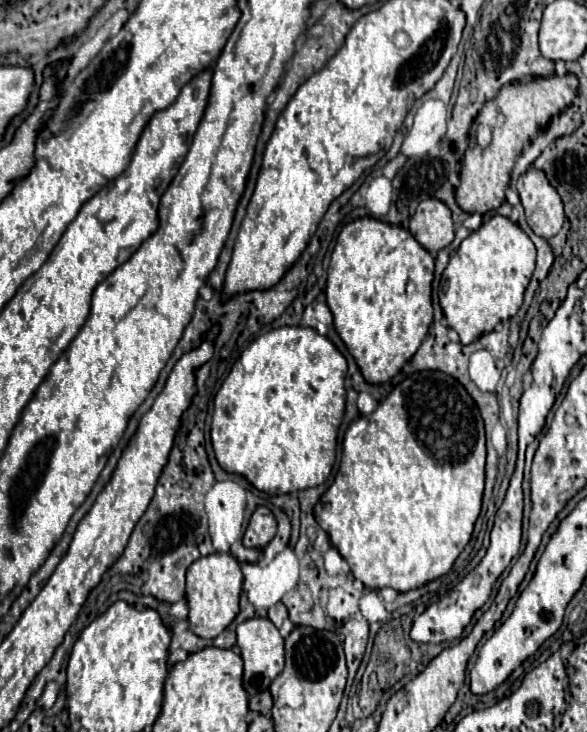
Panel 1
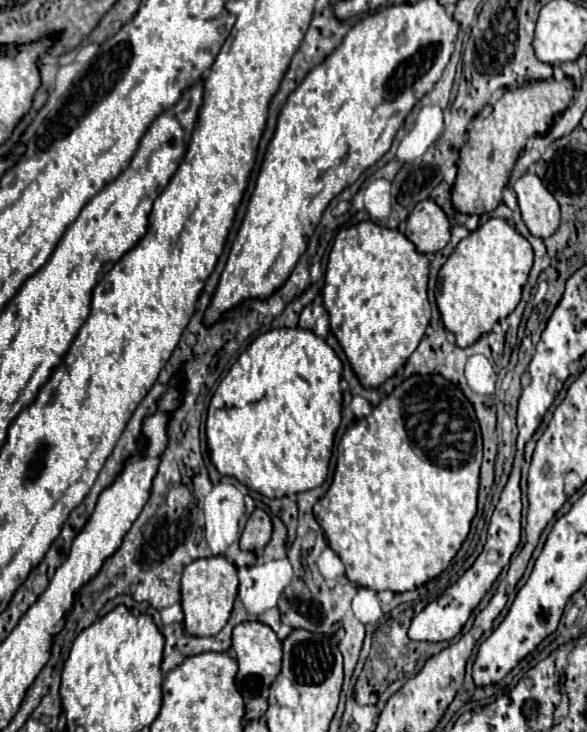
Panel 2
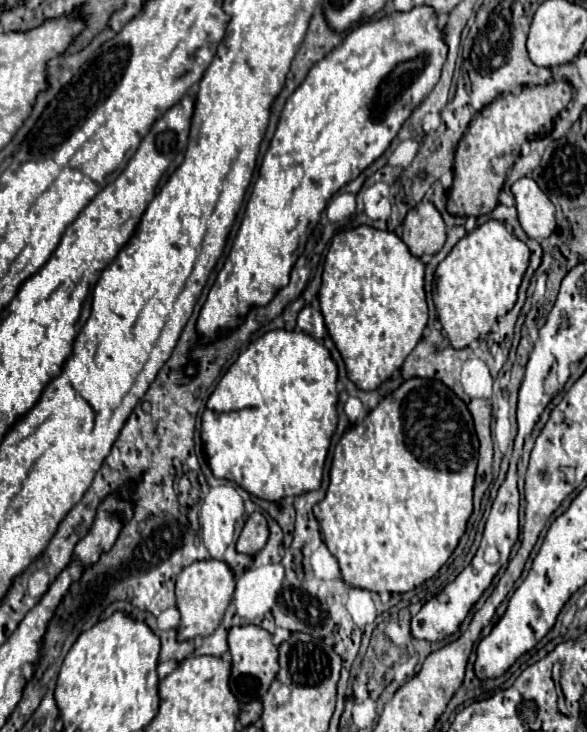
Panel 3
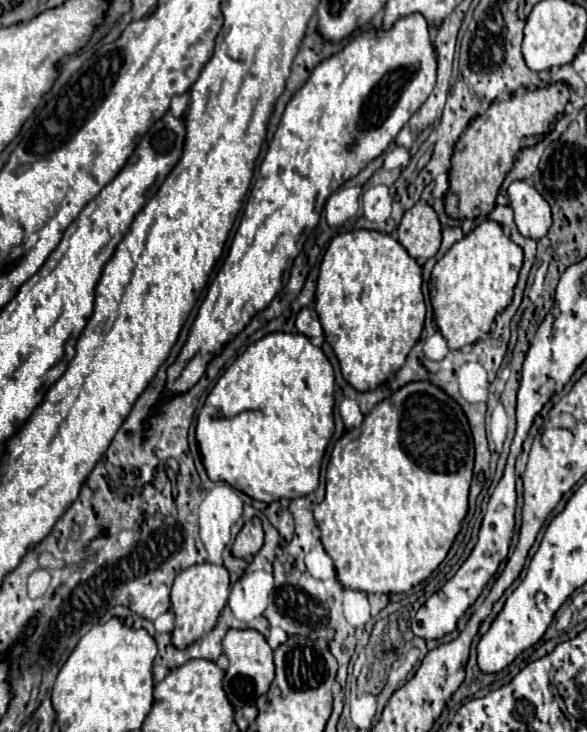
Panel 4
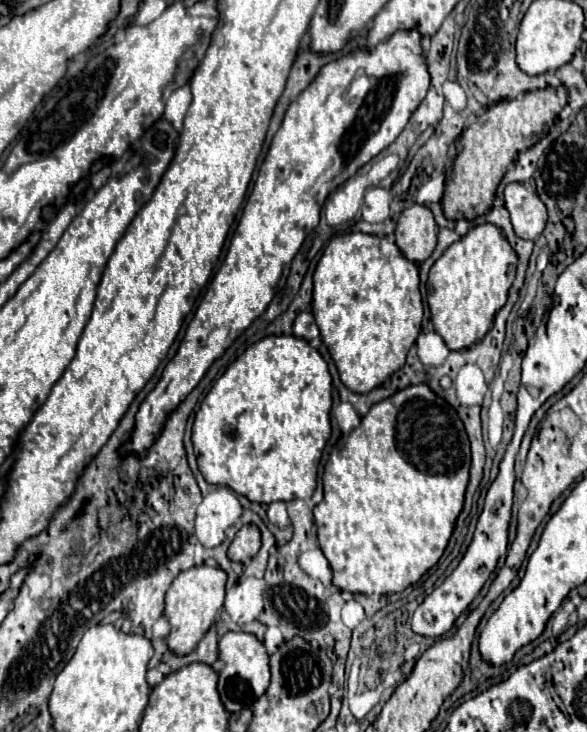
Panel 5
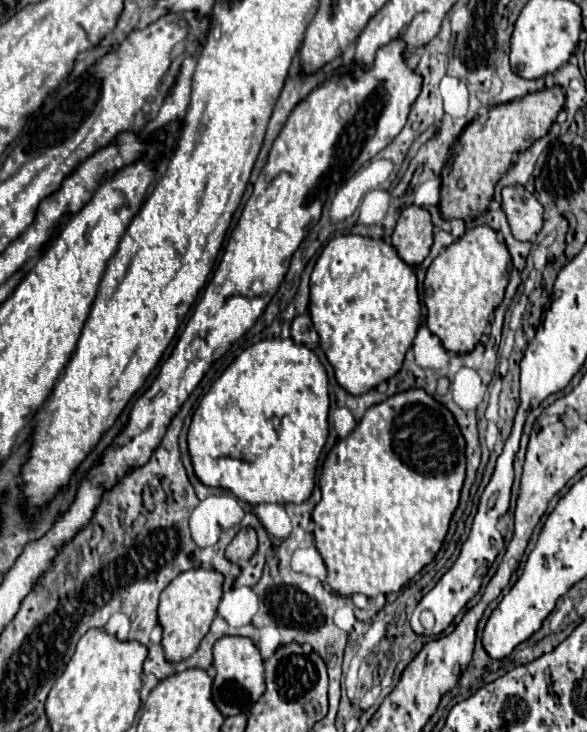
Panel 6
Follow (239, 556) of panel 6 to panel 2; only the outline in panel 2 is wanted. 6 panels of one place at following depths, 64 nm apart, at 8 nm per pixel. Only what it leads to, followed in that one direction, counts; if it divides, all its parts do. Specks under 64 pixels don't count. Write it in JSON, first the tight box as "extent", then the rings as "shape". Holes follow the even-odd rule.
{"extent":[240,508,272,554],"shape":[[[256,508],[250,514],[250,518],[246,522],[246,528],[244,528],[242,536],[240,536],[240,550],[260,554],[264,550],[264,546],[270,542],[270,536],[272,536],[270,516],[266,514],[266,510]]]}

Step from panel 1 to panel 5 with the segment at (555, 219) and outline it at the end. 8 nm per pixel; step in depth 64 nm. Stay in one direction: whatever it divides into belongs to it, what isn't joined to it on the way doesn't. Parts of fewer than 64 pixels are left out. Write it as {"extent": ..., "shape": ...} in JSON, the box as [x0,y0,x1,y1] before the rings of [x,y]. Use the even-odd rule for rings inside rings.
{"extent":[504,182,548,240],"shape":[[[518,182],[508,184],[504,190],[504,206],[510,212],[516,236],[522,240],[536,240],[542,234],[548,212],[534,190]]]}

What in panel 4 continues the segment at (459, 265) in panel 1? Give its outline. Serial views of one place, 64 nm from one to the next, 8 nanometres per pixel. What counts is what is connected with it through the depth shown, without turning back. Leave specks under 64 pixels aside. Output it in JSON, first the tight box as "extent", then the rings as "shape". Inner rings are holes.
{"extent":[432,220,522,350],"shape":[[[486,220],[456,242],[436,262],[432,270],[436,286],[432,310],[438,330],[446,338],[450,350],[460,350],[466,344],[474,344],[490,332],[496,314],[500,314],[512,302],[522,260],[522,248],[502,232],[498,222]]]}

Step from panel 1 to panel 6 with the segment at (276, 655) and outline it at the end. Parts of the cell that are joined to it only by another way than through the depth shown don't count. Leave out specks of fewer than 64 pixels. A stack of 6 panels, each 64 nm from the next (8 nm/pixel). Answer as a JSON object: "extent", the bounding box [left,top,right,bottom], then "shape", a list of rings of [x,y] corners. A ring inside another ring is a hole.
{"extent":[212,636,264,716],"shape":[[[224,636],[216,640],[214,648],[214,662],[216,676],[212,682],[212,700],[222,716],[236,716],[236,714],[248,714],[252,704],[264,694],[264,664],[258,648],[252,644],[252,640],[242,636]]]}

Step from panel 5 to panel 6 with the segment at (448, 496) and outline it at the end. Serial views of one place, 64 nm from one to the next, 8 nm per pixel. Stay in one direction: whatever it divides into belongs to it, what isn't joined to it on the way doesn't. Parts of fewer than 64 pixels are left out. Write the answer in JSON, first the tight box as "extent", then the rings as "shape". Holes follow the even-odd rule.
{"extent":[312,390,466,598],"shape":[[[408,390],[408,392],[400,392],[390,396],[388,400],[374,404],[366,410],[366,414],[362,416],[362,420],[358,422],[358,426],[352,430],[352,434],[344,440],[340,440],[327,454],[324,462],[324,470],[319,479],[319,487],[322,490],[322,500],[316,504],[314,512],[312,512],[312,520],[314,520],[314,542],[316,542],[316,550],[322,556],[324,564],[326,564],[326,584],[340,596],[350,596],[350,594],[364,594],[368,598],[376,598],[378,594],[390,594],[390,592],[398,592],[408,580],[412,580],[428,562],[434,560],[436,552],[440,550],[444,536],[448,532],[448,524],[450,518],[458,506],[458,498],[460,498],[460,490],[464,484],[464,476],[466,476],[466,456],[464,456],[464,438],[460,434],[460,428],[456,428],[456,422],[452,418],[452,414],[440,404],[436,402],[432,396],[428,396],[424,390]]]}

